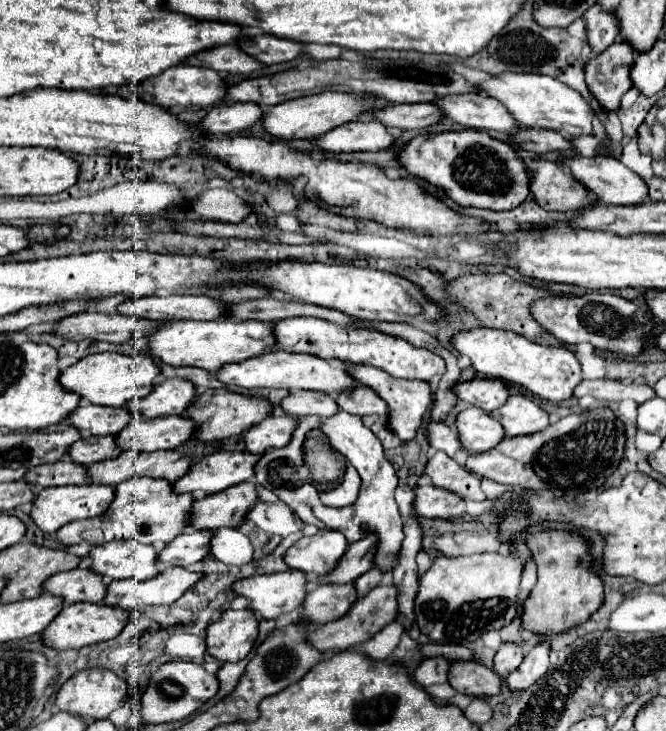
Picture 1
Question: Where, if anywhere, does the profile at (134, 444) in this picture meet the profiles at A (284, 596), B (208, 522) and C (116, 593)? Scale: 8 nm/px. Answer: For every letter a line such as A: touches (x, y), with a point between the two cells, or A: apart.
A: apart
B: apart
C: apart

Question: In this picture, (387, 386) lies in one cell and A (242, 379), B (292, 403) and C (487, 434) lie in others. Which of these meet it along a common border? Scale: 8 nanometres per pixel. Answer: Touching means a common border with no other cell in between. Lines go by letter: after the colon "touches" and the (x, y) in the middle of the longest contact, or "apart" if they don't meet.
A: touches (349, 374)
B: apart
C: apart

